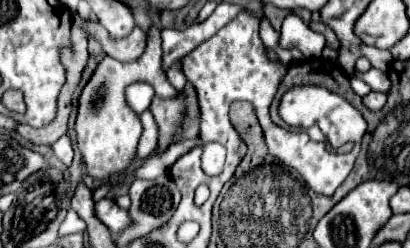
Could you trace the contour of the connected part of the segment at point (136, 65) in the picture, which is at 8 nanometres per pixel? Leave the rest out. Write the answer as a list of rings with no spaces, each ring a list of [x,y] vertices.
[[[158,41],[148,43],[142,57],[132,63],[120,63],[106,55],[80,95],[76,139],[88,175],[94,179],[104,179],[108,175],[122,173],[134,161],[142,125],[138,115],[124,101],[124,89],[134,81],[166,81],[166,73],[162,69],[162,47]]]

